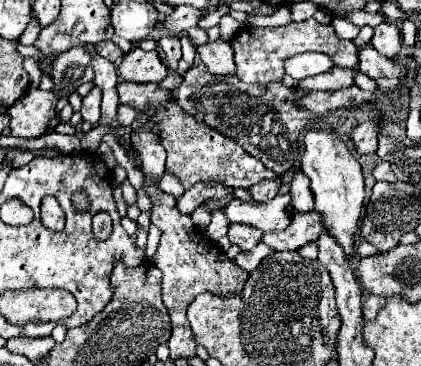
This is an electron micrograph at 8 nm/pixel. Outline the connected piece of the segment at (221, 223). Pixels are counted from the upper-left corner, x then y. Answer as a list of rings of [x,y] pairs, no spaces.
[[[217,210],[215,214],[213,214],[213,218],[211,218],[211,224],[207,226],[207,230],[205,230],[205,234],[209,236],[209,240],[219,240],[221,236],[225,236],[225,232],[227,232],[227,226],[229,226],[229,220],[225,218],[225,214],[221,212],[221,210]]]

